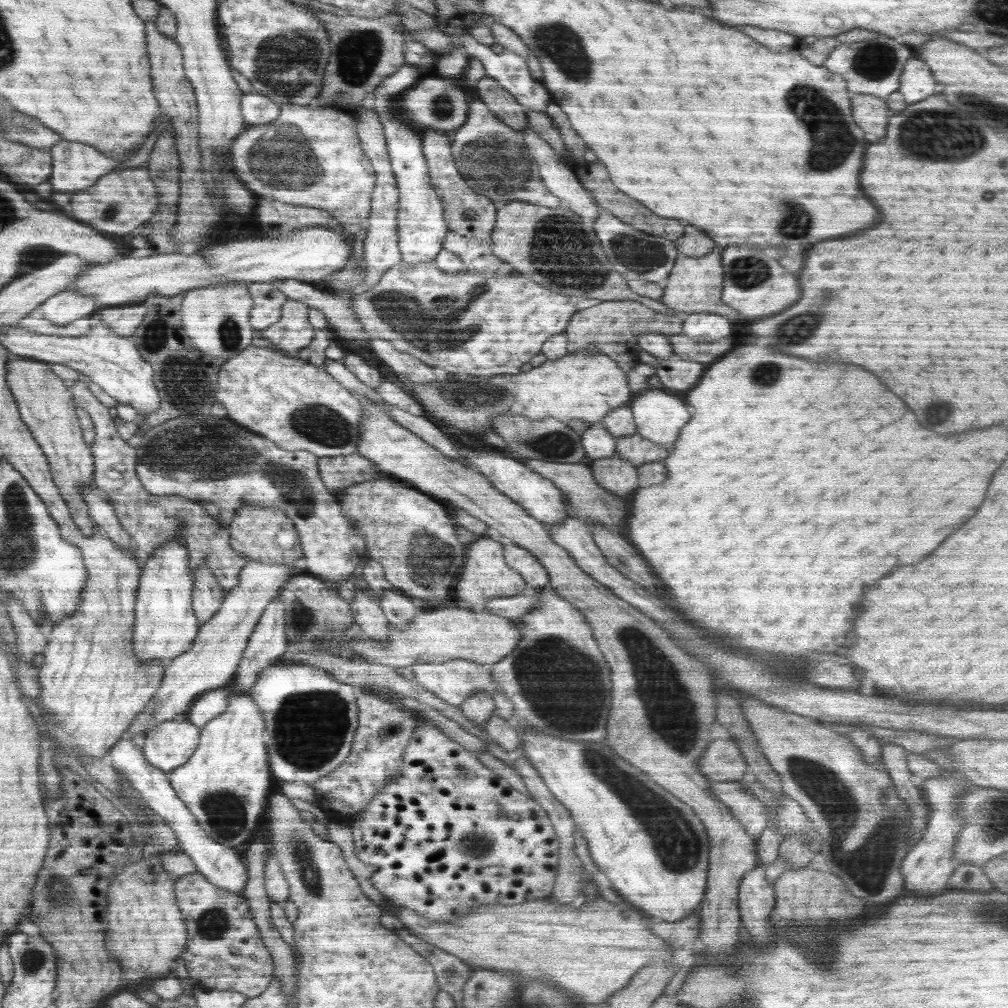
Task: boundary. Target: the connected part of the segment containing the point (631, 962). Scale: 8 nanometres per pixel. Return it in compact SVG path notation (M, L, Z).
M551 897L514 906L480 904L468 914L442 922L416 914L410 908L389 903L392 914L416 937L451 955L462 958L471 968L516 970L526 978L552 976L558 986L576 992L584 1002L604 1002L612 992L628 984L628 978L648 962L668 960L670 946L654 936L644 924L652 918L640 913L631 903L608 904L596 898L592 906L574 908L577 902L560 906Z

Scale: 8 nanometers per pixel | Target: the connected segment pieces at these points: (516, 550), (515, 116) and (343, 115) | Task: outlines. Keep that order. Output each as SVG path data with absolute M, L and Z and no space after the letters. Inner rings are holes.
M512 544L503 546L503 553L508 566L522 576L529 590L548 586L548 573L532 552Z
M492 77L481 78L476 87L479 98L486 104L488 110L493 112L504 124L508 124L510 128L522 133L522 130L528 125L527 108L518 104L514 96L502 88Z
M280 104L280 116L268 124L249 126L232 142L232 167L236 176L240 176L240 180L244 180L244 184L248 184L246 188L252 188L256 194L262 196L272 196L276 200L282 200L286 204L293 204L305 207L321 208L330 213L338 222L347 227L355 227L363 225L370 216L370 202L372 192L375 187L376 173L371 165L370 159L364 154L361 147L358 133L356 132L356 119L352 116L352 112L346 109L315 106L314 104L306 106L296 106L296 104Z

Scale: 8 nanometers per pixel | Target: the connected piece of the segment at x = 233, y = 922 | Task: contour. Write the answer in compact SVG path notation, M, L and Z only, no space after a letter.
M198 872L176 878L174 891L187 930L186 950L182 952L181 958L186 962L189 978L201 988L232 990L250 999L260 996L272 982L274 962L270 951L262 942L260 931L252 918L250 903L246 898L217 888Z

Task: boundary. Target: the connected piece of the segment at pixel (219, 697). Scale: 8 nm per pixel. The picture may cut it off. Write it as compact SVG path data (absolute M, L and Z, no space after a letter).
M229 687L205 691L196 699L193 699L184 717L194 726L202 728L204 724L218 718L228 708L228 696L230 696Z

